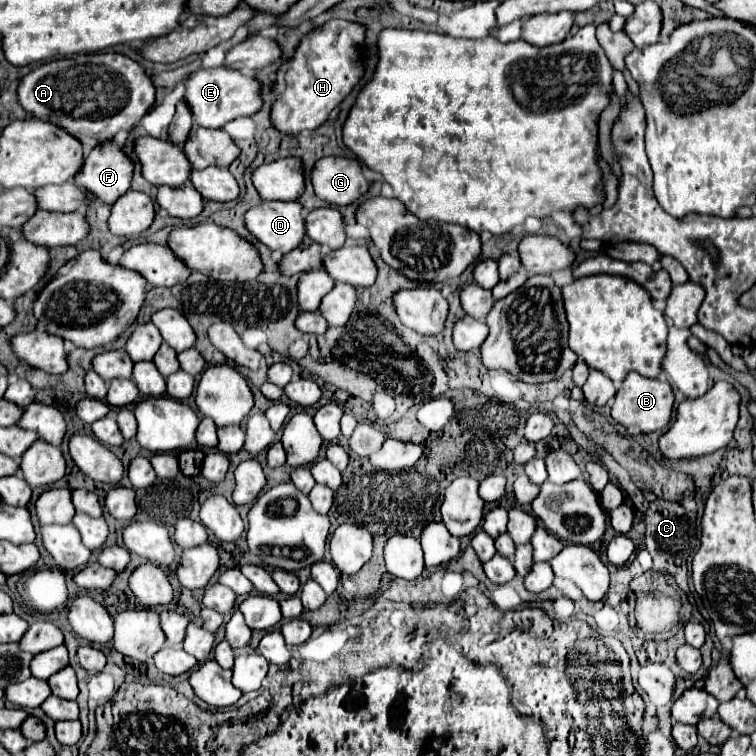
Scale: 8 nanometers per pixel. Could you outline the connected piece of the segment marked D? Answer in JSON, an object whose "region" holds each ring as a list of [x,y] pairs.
{"region":[[[262,202],[246,212],[248,230],[272,252],[288,254],[306,238],[300,202]]]}

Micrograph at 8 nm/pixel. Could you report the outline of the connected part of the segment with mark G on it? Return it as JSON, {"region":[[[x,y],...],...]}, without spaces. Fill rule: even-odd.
{"region":[[[320,158],[312,170],[312,184],[316,196],[332,206],[348,206],[370,190],[364,164],[356,158]]]}

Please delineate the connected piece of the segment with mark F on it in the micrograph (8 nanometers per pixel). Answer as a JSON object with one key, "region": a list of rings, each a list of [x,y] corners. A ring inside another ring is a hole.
{"region":[[[106,140],[92,148],[76,182],[86,188],[94,200],[114,204],[130,190],[134,162],[126,156],[120,144]]]}

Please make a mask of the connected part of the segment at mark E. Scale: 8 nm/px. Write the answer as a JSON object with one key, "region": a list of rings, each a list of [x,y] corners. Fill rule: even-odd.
{"region":[[[212,68],[212,70],[198,70],[186,80],[186,94],[184,100],[192,108],[194,122],[204,128],[222,128],[234,118],[252,116],[262,108],[262,94],[260,94],[260,80],[256,76],[246,76],[232,68]]]}

